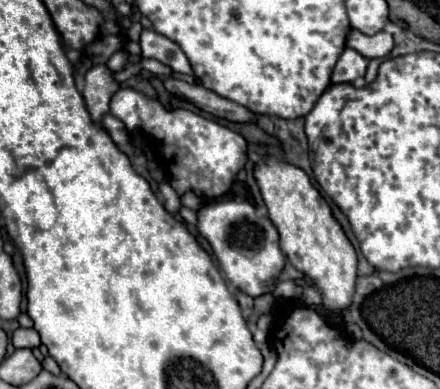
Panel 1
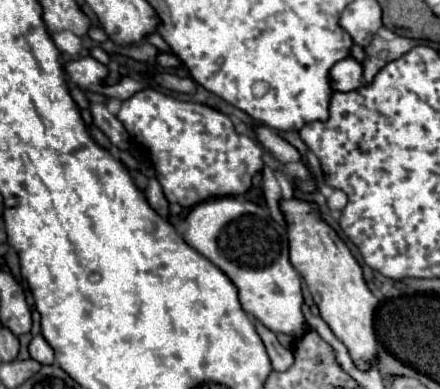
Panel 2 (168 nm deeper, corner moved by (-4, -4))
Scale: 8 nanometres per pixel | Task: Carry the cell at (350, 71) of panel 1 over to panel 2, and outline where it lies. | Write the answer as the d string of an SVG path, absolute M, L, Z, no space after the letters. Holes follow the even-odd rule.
M352 56L336 62L330 70L330 86L336 92L350 92L362 84L362 68L360 62L352 60Z

